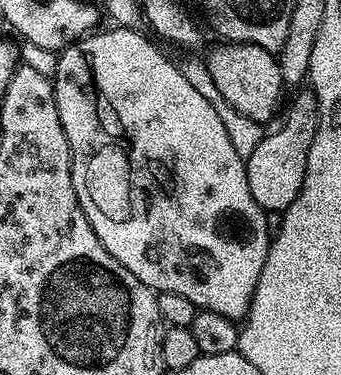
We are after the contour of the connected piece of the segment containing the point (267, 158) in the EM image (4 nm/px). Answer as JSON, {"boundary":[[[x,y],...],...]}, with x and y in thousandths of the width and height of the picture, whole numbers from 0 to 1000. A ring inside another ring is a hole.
{"boundary":[[[900,229],[880,232],[868,245],[877,248],[856,261],[853,280],[827,291],[818,341],[801,344],[798,352],[792,344],[774,357],[742,411],[730,411],[718,424],[730,517],[742,517],[754,549],[765,549],[786,571],[839,565],[871,528],[894,480],[906,389],[918,379],[918,357],[930,357],[935,275],[924,248]]]}

